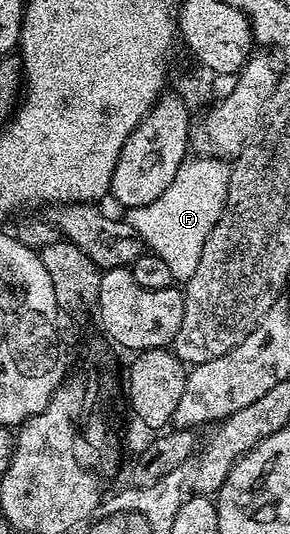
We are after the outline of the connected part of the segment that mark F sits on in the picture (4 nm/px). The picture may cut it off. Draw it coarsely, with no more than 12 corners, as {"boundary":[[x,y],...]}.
{"boundary":[[193,155],[127,213],[171,270],[195,275],[225,210],[230,166]]}

